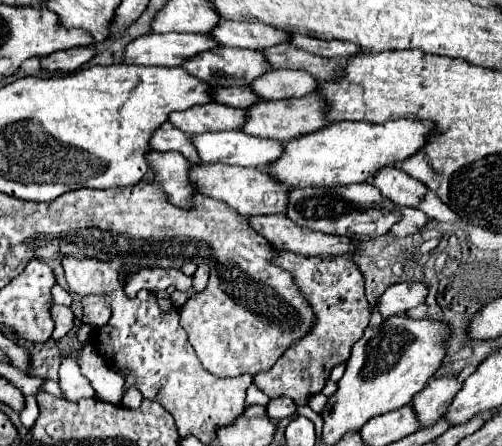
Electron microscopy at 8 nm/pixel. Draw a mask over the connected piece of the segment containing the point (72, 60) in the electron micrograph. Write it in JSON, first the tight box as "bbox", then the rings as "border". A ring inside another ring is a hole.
{"bbox":[41,44,97,72],"border":[[[89,44],[89,46],[63,50],[63,52],[53,52],[51,56],[41,58],[41,64],[49,72],[73,72],[85,62],[89,62],[95,54],[97,54],[97,44]]]}

